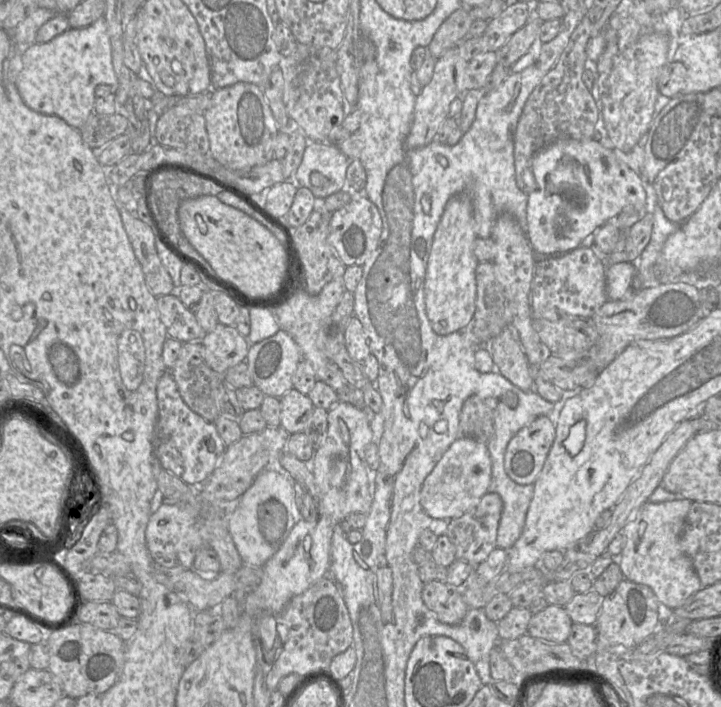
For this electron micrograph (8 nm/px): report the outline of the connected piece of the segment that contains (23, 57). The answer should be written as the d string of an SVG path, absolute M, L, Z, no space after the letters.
M104 16L87 27L69 28L49 42L20 49L15 85L23 102L35 112L57 116L79 130L94 112L94 91L100 84L111 86L112 93L118 84Z

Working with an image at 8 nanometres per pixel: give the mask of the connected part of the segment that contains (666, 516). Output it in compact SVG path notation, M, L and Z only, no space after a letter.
M687 499L646 502L620 532L625 536L625 546L621 554L612 556L613 563L619 563L624 578L651 588L664 610L674 610L682 606L689 597L702 589L691 559L681 549L680 537L691 504Z

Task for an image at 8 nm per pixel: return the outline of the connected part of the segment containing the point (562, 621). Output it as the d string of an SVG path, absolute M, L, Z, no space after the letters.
M549 604L531 616L527 634L551 643L565 643L573 622L564 606Z

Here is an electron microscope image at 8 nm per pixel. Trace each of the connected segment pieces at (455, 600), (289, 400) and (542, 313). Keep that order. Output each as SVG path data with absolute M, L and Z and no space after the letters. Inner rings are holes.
M438 580L424 584L422 599L440 622L449 625L459 624L469 610L461 588Z
M292 388L280 399L281 426L289 433L303 432L314 405L308 395Z
M590 243L566 253L538 257L530 290L533 318L557 320L560 316L569 315L590 319L609 300L606 293L606 265Z

